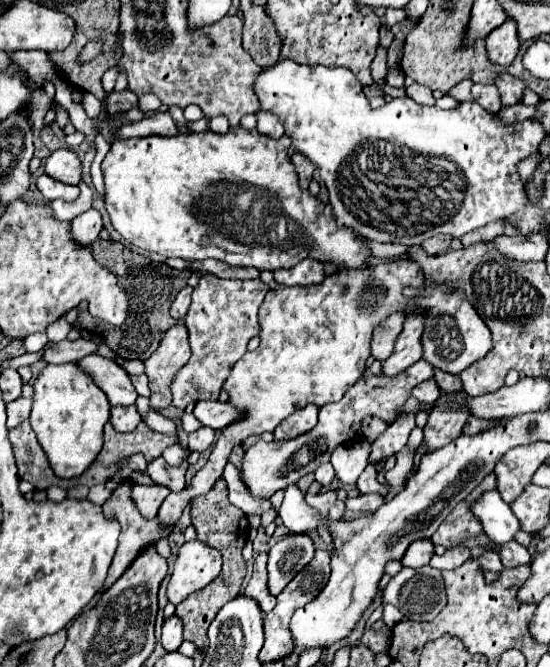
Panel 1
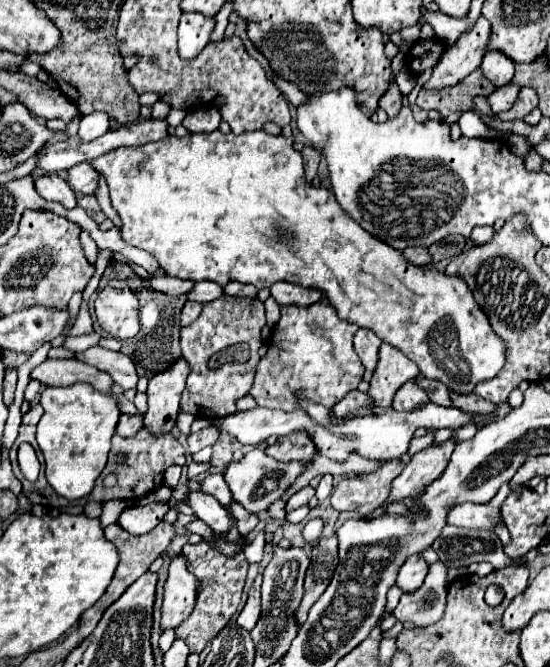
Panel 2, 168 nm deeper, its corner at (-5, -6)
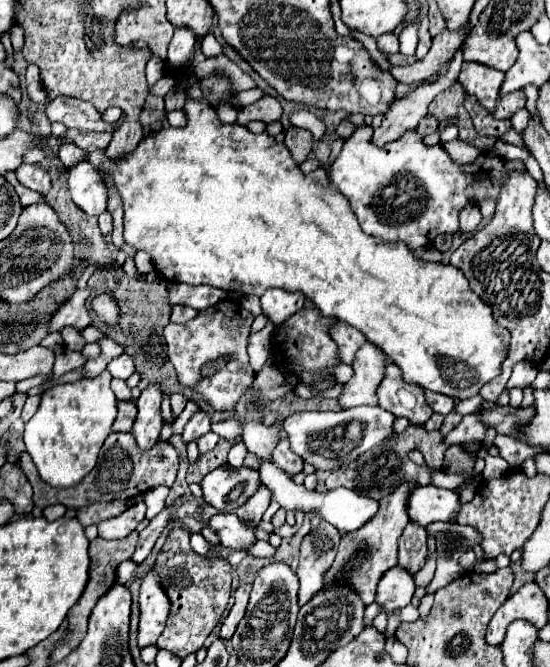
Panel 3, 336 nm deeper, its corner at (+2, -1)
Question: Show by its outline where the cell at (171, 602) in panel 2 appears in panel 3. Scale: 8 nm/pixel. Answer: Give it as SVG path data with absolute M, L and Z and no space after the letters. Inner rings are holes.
M149 570L141 584L141 620L139 620L139 648L155 644L159 634L165 630L165 620L169 616L169 596L161 586L157 570Z

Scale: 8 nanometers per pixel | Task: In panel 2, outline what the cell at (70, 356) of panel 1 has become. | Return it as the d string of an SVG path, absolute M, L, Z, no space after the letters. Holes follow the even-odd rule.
M90 347L84 353L78 353L78 359L104 371L110 373L110 377L122 385L124 389L134 389L138 383L138 375L136 375L136 367L132 363L130 357L126 357L124 353L116 353L116 351L108 351L102 347Z

